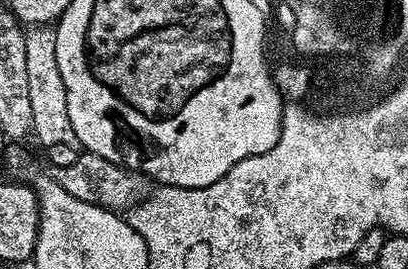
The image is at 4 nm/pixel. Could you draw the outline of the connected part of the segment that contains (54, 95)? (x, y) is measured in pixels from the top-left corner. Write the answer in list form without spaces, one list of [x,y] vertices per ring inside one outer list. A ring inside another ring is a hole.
[[[30,28],[25,31],[25,67],[28,68],[29,103],[32,104],[33,137],[42,141],[43,147],[68,144],[79,148],[78,137],[68,120],[68,96],[64,76],[56,64],[56,36],[50,28]]]

